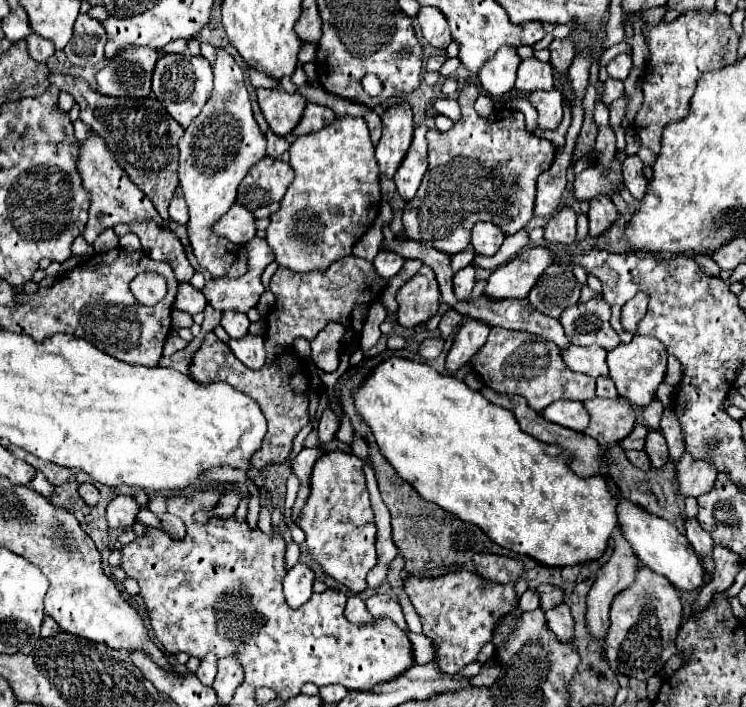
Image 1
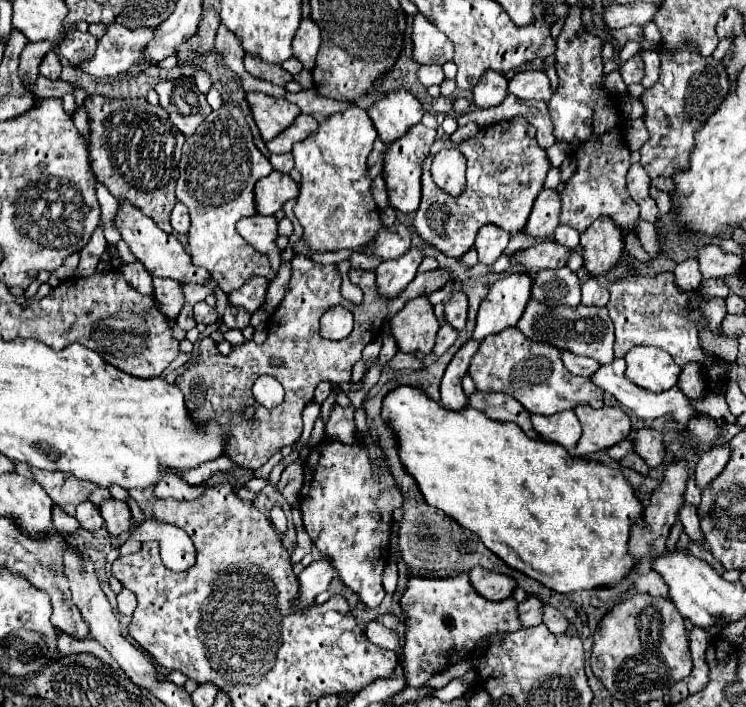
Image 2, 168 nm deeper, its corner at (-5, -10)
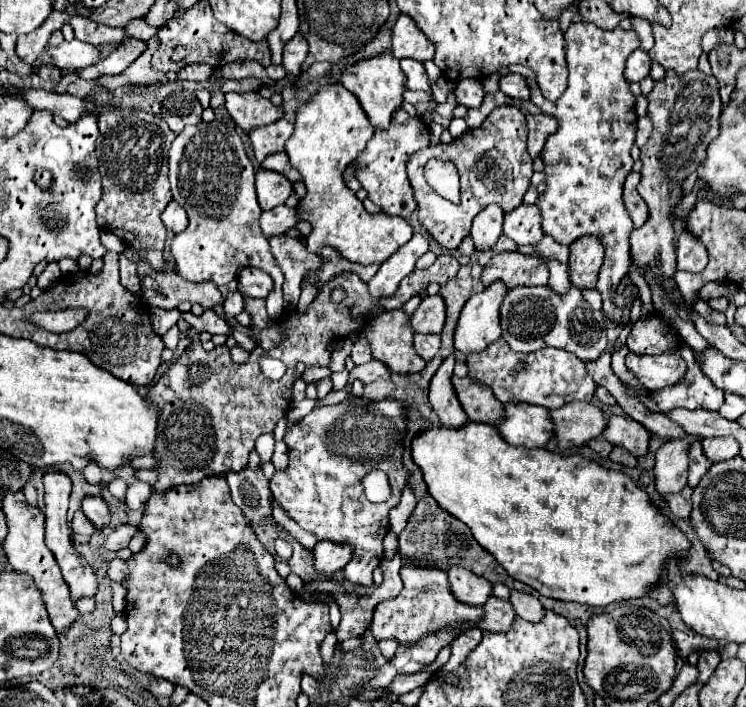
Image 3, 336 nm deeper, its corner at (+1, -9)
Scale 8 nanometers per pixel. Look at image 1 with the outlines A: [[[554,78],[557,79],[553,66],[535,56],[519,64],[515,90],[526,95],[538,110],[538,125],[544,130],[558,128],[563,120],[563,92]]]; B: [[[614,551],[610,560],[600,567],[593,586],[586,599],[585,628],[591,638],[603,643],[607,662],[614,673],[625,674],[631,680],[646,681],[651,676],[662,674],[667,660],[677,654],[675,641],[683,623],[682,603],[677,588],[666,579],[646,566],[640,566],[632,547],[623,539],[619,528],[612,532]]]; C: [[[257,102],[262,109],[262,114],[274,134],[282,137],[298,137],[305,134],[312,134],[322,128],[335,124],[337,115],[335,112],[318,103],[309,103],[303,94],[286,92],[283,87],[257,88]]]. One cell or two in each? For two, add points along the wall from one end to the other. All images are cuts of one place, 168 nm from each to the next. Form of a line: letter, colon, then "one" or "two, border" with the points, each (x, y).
A: two, border (556, 86), (549, 90), (537, 89), (525, 94)
B: two, border (639, 565), (633, 580), (613, 598), (610, 604), (608, 613), (609, 630), (603, 641)
C: two, border (308, 102), (301, 118), (291, 132), (291, 137)

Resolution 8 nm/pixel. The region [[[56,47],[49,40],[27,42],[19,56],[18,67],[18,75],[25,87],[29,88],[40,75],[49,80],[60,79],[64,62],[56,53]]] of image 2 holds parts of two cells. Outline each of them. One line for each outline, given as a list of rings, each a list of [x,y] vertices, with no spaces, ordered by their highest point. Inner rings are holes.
[[[42,40],[40,42],[27,42],[19,56],[18,75],[25,87],[40,76],[39,65],[47,53],[56,49],[54,42]]]
[[[51,50],[39,65],[40,75],[49,78],[49,80],[60,79],[63,64],[64,62],[60,59],[58,53],[55,50]]]

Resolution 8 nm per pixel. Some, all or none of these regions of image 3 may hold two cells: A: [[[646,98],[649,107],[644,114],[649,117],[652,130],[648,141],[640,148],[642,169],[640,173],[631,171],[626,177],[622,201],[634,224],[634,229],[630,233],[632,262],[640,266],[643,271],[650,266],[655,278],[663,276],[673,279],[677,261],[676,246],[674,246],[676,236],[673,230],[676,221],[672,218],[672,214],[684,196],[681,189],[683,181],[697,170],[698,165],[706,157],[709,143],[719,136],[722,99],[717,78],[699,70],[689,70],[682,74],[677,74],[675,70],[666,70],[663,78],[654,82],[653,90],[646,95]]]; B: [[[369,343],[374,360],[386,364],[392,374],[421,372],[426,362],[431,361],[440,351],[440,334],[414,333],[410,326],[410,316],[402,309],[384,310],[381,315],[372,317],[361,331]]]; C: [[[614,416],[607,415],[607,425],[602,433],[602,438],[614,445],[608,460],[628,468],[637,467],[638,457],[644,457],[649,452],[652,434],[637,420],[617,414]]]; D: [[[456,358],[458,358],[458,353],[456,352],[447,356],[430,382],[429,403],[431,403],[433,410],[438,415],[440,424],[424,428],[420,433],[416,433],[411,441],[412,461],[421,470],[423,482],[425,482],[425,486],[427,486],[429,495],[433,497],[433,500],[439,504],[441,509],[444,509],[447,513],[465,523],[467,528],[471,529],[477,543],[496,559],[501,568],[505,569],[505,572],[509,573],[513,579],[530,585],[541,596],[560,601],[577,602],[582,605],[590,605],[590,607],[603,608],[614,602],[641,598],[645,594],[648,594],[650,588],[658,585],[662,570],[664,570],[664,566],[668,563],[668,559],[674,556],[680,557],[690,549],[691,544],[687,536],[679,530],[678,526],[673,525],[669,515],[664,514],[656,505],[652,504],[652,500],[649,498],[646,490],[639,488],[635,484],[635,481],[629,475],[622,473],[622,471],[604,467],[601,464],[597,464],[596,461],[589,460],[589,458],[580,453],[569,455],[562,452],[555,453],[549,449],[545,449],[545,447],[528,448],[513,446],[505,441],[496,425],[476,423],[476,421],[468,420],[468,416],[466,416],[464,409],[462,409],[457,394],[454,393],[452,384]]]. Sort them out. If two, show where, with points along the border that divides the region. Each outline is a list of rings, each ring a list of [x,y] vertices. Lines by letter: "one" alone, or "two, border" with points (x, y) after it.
A: two, border (640, 173), (637, 192), (647, 206), (649, 216), (640, 227), (634, 228)
B: two, border (416, 334), (413, 337), (413, 347), (426, 361)
C: two, border (614, 446), (623, 446), (637, 458)
D: two, border (468, 420), (461, 426), (439, 425)

